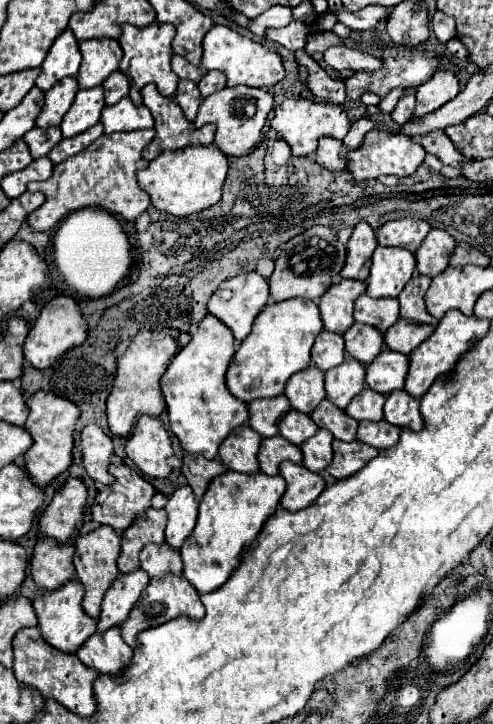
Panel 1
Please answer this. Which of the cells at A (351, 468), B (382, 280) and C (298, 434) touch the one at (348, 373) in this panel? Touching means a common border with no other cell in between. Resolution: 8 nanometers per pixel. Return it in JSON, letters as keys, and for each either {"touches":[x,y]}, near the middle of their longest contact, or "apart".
{"A":"apart","B":"apart","C":"apart"}

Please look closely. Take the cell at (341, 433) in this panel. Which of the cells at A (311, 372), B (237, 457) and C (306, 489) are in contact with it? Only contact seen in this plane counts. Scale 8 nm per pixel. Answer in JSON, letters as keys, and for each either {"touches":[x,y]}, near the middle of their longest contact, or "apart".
{"A":{"touches":[318,404]},"B":"apart","C":"apart"}

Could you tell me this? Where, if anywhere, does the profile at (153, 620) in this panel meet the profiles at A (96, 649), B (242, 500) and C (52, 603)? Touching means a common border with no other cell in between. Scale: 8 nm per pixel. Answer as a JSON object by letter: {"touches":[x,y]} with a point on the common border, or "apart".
{"A":{"touches":[124,639]},"B":{"touches":[191,584]},"C":"apart"}

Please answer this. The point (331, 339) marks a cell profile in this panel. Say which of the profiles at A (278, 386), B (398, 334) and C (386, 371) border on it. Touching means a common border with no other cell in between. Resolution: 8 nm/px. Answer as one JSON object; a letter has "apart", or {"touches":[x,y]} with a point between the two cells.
{"A":{"touches":[313,344]},"B":"apart","C":"apart"}

